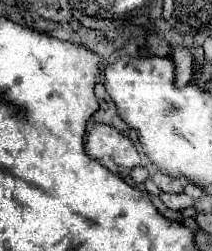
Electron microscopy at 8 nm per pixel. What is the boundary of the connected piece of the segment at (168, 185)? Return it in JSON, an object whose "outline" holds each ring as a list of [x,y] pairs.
{"outline":[[[157,171],[157,173],[153,175],[153,181],[155,181],[155,185],[157,185],[161,191],[165,191],[165,193],[183,193],[183,183],[181,183],[179,179],[173,179],[173,177],[161,173],[161,171]]]}

